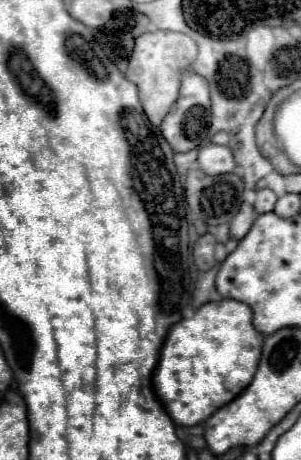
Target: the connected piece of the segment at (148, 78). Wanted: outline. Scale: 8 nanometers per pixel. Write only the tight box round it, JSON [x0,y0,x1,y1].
[126,31,196,127]

